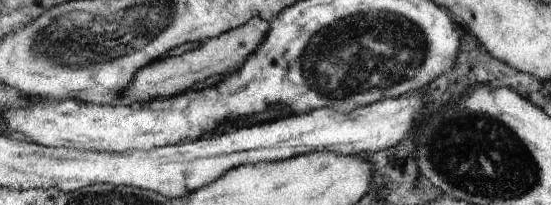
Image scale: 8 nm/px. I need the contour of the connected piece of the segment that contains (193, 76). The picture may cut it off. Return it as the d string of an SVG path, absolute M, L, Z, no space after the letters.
M252 18L250 23L246 23L246 27L238 27L234 31L228 31L226 35L208 39L202 47L180 55L176 61L162 59L158 63L152 63L150 67L144 67L133 77L134 83L130 83L130 91L126 91L126 95L122 95L122 103L130 105L134 101L150 101L150 99L158 99L158 97L168 99L182 91L186 92L190 85L206 79L210 75L220 73L226 77L230 71L240 70L246 59L254 55L261 43L268 37L268 23L264 19Z

